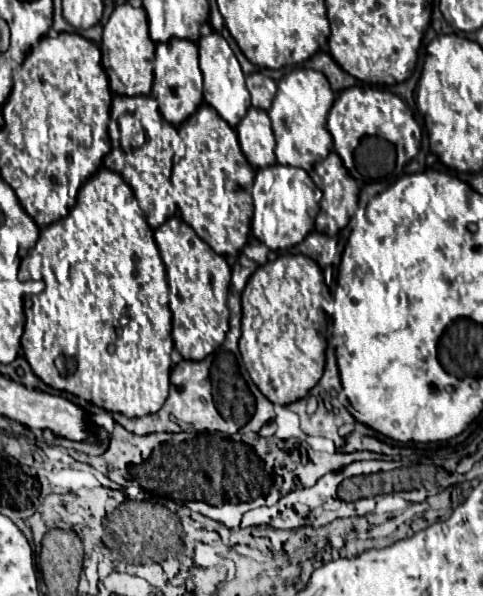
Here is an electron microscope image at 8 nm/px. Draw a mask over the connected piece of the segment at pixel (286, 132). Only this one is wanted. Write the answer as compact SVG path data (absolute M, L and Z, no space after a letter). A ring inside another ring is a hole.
M294 69L278 83L278 93L268 111L276 140L275 155L280 165L302 167L312 171L316 163L324 161L332 149L332 139L326 129L326 117L334 103L334 91L326 77L314 69Z

